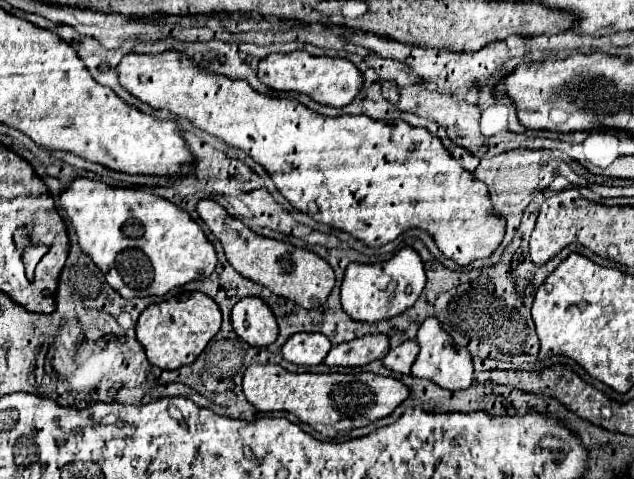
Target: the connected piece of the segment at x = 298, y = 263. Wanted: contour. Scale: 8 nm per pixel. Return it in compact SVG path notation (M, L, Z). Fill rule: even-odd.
M214 200L198 202L196 210L198 210L200 218L206 222L206 226L220 240L230 266L238 274L242 274L244 278L248 278L252 282L266 286L276 296L284 296L308 310L314 310L326 302L326 298L330 296L330 292L334 288L336 278L334 278L334 270L330 268L330 264L324 258L320 258L318 254L308 252L304 248L294 248L292 244L286 244L280 240L270 240L270 238L264 238L264 236L252 232L240 220L232 218Z

